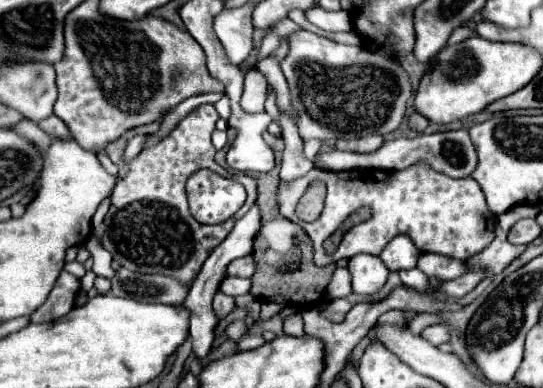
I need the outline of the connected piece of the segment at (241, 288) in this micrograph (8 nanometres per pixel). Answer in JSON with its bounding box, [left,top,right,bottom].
[220,277,250,295]

